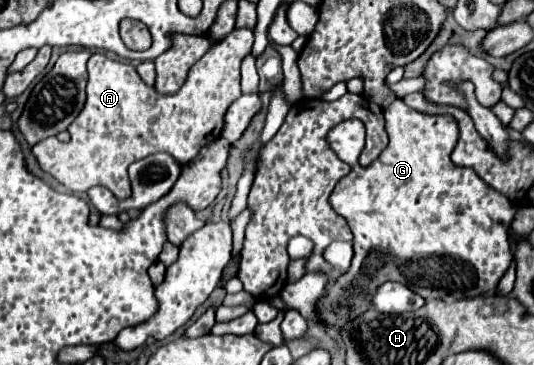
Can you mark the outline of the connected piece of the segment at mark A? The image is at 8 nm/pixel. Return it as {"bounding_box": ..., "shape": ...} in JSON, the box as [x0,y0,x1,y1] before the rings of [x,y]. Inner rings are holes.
{"bounding_box":[33,29,255,201],"shape":[[[251,29],[231,31],[189,69],[187,81],[173,95],[163,95],[145,85],[137,75],[135,65],[95,53],[87,63],[87,103],[69,127],[71,141],[61,143],[57,137],[47,137],[33,145],[33,155],[43,171],[51,173],[73,193],[85,193],[91,187],[101,185],[119,201],[127,199],[131,195],[127,167],[133,161],[165,151],[185,165],[199,155],[203,143],[221,135],[225,111],[233,99],[241,95],[239,67],[251,53],[253,41],[255,37]]]}

